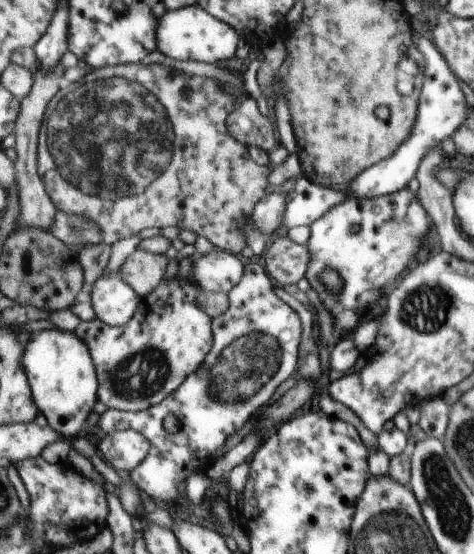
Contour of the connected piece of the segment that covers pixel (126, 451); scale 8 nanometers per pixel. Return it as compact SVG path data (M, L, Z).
M135 429L107 434L98 448L118 473L130 474L148 457L152 442Z

